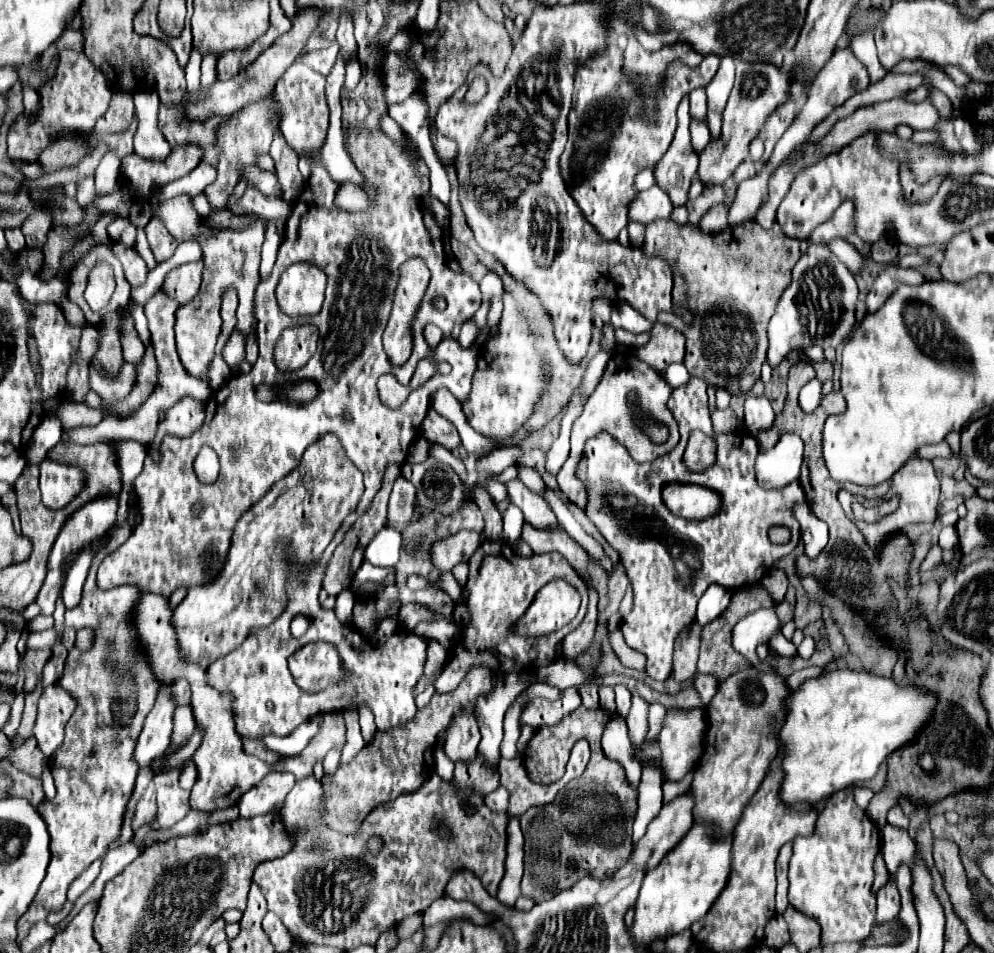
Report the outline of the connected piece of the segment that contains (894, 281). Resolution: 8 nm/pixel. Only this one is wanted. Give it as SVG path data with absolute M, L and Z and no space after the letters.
M889 264L875 280L867 297L866 309L867 312L876 312L889 296L895 291L899 284L921 284L925 282L925 276L915 270L915 268L899 268L897 264Z

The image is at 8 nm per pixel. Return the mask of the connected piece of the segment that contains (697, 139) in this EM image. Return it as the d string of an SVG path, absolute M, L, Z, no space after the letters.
M693 118L693 120L691 120L691 142L693 142L695 152L701 152L701 150L707 146L709 140L711 140L709 124L707 124L705 120Z

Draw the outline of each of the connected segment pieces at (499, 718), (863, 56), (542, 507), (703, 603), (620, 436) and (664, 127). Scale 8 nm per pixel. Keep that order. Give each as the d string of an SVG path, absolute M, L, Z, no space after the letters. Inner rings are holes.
M517 674L499 676L499 684L475 704L475 718L483 736L479 742L479 754L489 768L497 768L497 762L501 760L499 744L503 738L503 716L525 688L527 684L521 684Z
M863 30L863 32L851 34L849 36L849 48L857 56L857 60L861 60L867 66L869 76L871 76L871 84L875 84L877 80L881 80L887 74L887 70L881 68L879 58L877 58L873 30Z
M519 478L507 482L507 492L509 492L509 502L519 506L525 514L525 520L533 524L535 528L553 528L557 526L557 516L551 510L549 502L529 490Z
M711 584L699 600L697 622L709 624L717 616L721 616L723 610L729 606L729 600L731 600L731 592L727 588L723 588L719 584Z
M615 354L605 368L605 374L601 378L601 382L597 384L595 392L591 394L591 398L585 404L583 414L575 420L573 430L571 430L571 454L567 458L567 462L563 464L563 468L557 474L557 482L559 488L569 496L569 500L577 502L579 506L587 506L589 494L585 488L585 482L577 478L577 464L581 462L583 456L583 446L591 436L597 436L599 432L607 432L611 434L617 442L621 442L623 446L627 446L627 450L631 450L633 460L637 462L653 462L655 458L659 458L661 454L667 454L675 444L679 442L679 430L671 410L667 408L667 400L671 396L671 386L661 378L659 372L655 372L649 364L645 364L643 360L637 360L635 356L619 356ZM635 390L639 394L639 404L641 408L647 408L649 412L655 414L655 418L661 418L663 424L667 424L669 428L669 440L663 444L655 444L651 442L641 430L637 430L637 426L631 422L629 418L629 410L627 410L627 394Z
M617 44L609 46L605 52L595 54L589 58L575 74L575 92L573 92L573 106L569 112L569 142L565 152L559 158L559 166L563 172L563 180L567 184L567 190L571 192L573 200L579 204L585 220L605 238L605 240L617 240L617 234L621 228L627 226L627 204L635 198L633 190L633 176L643 170L643 168L653 168L663 156L673 140L675 126L677 126L677 104L679 100L689 94L693 88L707 86L711 78L715 76L719 66L719 58L707 56L697 68L687 68L685 64L681 66L669 66L665 72L665 78L661 82L659 90L659 112L657 112L657 122L647 124L641 118L641 98L637 92L637 86L627 82L621 74L623 68L623 52L617 48Z

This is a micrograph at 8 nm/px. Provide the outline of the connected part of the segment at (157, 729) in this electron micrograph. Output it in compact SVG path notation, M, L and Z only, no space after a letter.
M167 688L157 696L157 702L149 712L149 716L145 718L145 726L135 744L133 760L137 762L139 770L149 768L155 760L159 760L165 754L173 730L173 722L171 722L173 710L175 704L171 698L171 688Z

